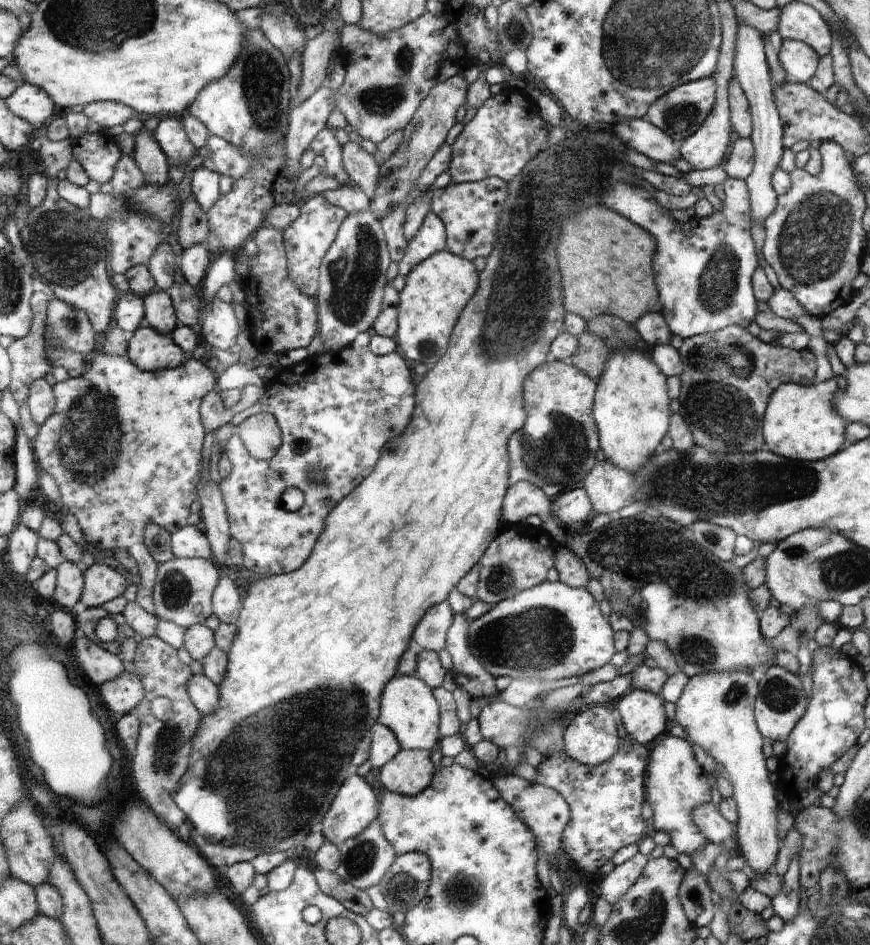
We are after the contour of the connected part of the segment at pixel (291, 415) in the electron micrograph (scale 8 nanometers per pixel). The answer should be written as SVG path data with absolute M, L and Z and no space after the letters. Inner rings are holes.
M358 333L358 336L355 336L355 339L347 347L342 347L337 351L325 351L319 355L309 356L306 361L299 362L286 368L280 367L277 375L267 382L266 390L264 394L262 394L262 398L260 398L256 404L243 410L240 414L237 414L232 421L234 425L240 426L242 421L246 420L249 416L257 415L258 413L270 413L274 415L281 430L281 445L278 447L276 454L268 460L252 458L245 449L242 437L239 434L235 434L230 438L224 448L224 453L228 455L229 459L233 462L233 471L222 480L220 485L229 510L233 538L238 539L243 546L242 560L239 565L248 570L252 570L252 572L256 572L258 576L269 577L284 573L292 573L305 564L312 552L312 548L314 548L316 544L316 539L324 530L324 521L327 514L349 492L352 492L364 478L368 477L370 472L373 472L377 462L381 458L382 450L386 448L388 442L396 438L400 432L408 426L408 422L410 422L410 418L412 418L412 410L414 410L414 384L412 384L412 374L410 374L410 370L408 370L408 366L406 366L406 362L404 362L404 357L400 356L398 350L386 356L375 355L373 351L369 349L370 340L372 340L372 333ZM322 472L324 481L312 481L313 475ZM286 488L298 488L304 495L304 506L301 506L296 512L286 510L280 500L280 496L282 496L281 492L284 492Z

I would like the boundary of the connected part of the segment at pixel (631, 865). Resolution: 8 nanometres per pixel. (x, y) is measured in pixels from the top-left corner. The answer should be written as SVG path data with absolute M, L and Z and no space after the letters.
M638 851L623 864L612 866L606 870L600 884L601 897L611 905L617 903L640 878L648 859L649 856L643 855Z

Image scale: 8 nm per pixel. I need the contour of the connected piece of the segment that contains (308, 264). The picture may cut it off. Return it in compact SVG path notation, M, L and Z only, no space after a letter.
M322 194L308 197L299 204L298 218L284 231L284 243L288 251L289 274L300 290L314 297L320 288L320 268L328 250L340 232L341 222L348 217L342 207L334 206Z

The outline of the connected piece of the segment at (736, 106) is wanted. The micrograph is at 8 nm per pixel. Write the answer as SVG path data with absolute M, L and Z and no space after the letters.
M736 77L729 84L730 118L740 139L749 139L753 131L753 120L746 93Z

